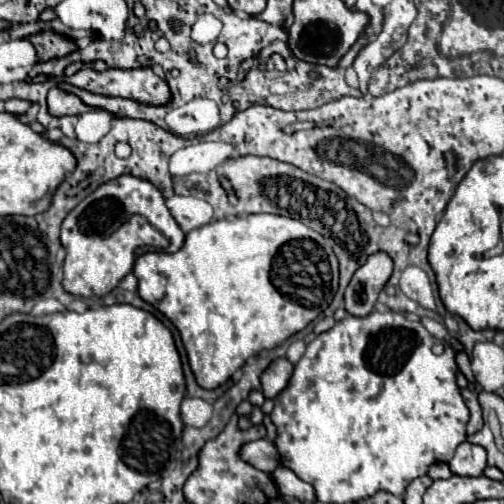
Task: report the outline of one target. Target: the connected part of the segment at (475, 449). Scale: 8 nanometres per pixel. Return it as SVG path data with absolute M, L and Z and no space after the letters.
M462 442L454 458L448 462L452 474L458 476L482 476L486 468L486 450L482 446L474 446L470 442Z

